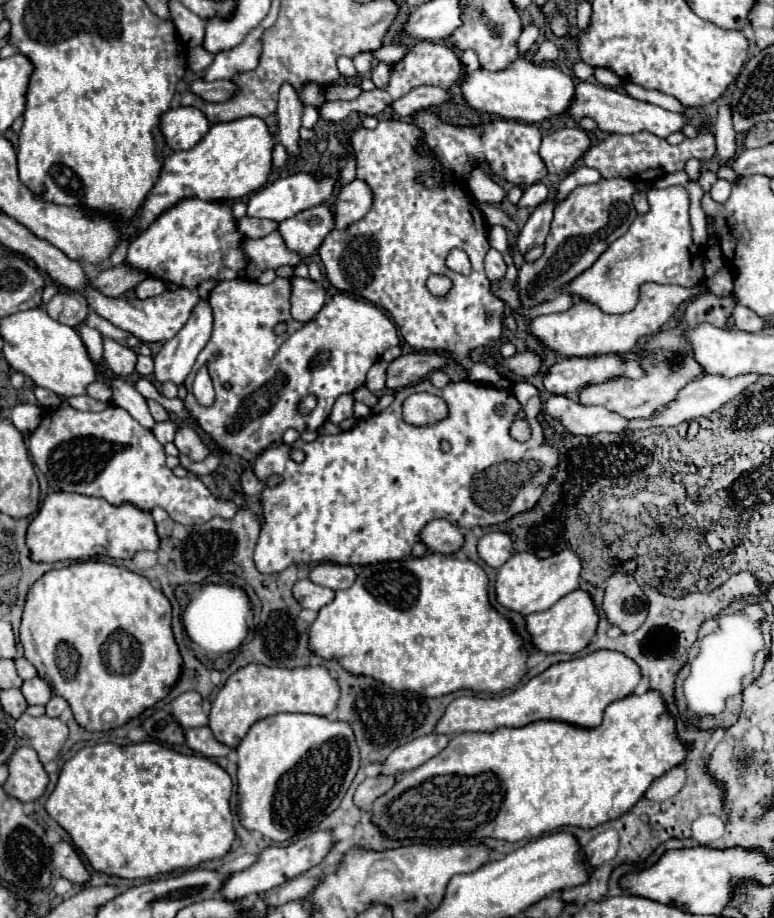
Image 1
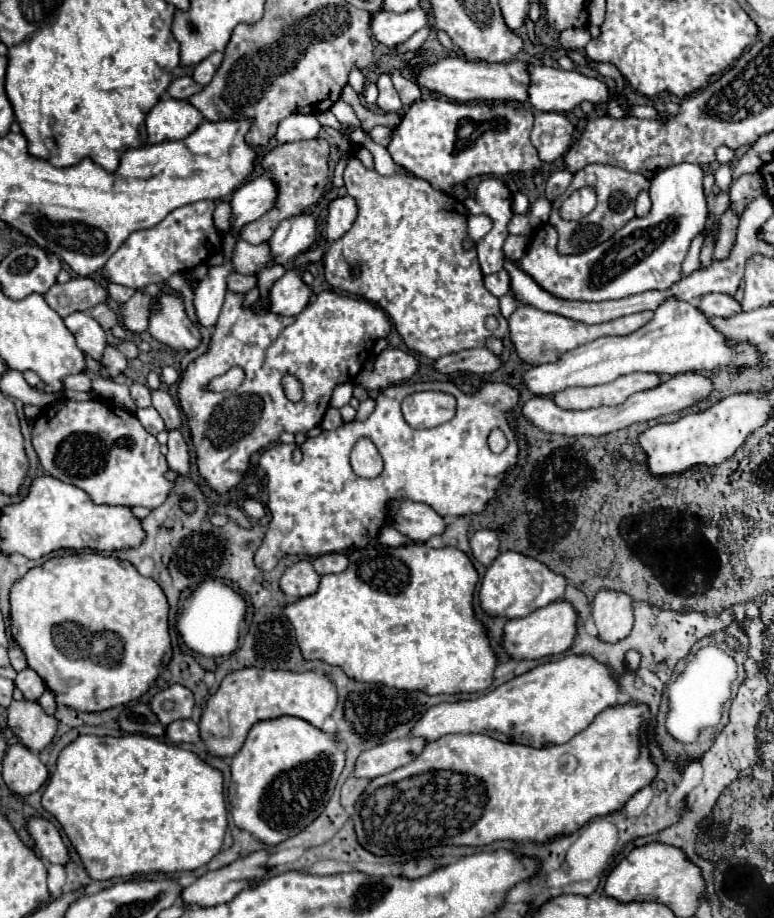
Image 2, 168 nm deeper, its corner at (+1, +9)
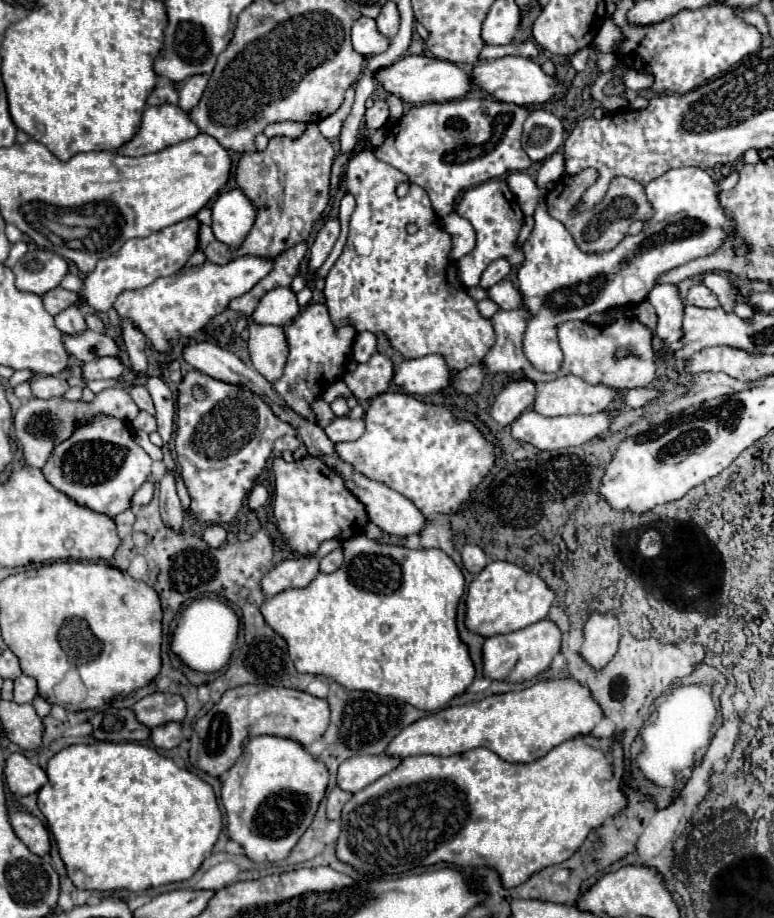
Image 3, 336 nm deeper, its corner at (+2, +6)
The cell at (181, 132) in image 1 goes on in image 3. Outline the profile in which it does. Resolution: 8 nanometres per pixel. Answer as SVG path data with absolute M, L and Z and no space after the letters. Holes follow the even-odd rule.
M146 106L138 134L128 144L118 148L118 152L124 156L144 156L178 144L182 140L190 140L198 132L198 126L180 106Z

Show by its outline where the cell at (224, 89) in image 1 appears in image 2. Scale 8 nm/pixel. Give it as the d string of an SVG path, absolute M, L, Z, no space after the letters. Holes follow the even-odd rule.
M179 77L175 81L171 81L167 93L173 97L173 99L189 99L191 95L199 93L203 87L197 85L191 77Z

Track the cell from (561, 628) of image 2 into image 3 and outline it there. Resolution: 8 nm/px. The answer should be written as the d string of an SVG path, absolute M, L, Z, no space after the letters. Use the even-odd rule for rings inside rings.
M548 618L536 624L530 624L522 630L510 632L510 634L490 636L484 642L484 650L482 650L484 652L484 676L494 678L494 680L506 680L506 682L530 680L550 666L552 658L560 652L560 642L562 642L562 632Z

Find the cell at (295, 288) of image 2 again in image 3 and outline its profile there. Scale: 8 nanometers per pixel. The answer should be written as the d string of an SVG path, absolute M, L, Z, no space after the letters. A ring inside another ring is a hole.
M274 288L270 290L258 304L254 312L254 322L258 324L276 324L282 326L282 322L296 318L300 312L296 294L292 288Z

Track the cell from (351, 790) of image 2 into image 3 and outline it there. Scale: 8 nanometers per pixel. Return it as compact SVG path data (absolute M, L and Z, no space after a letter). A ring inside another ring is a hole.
M334 788L330 794L328 794L328 808L326 808L326 814L328 814L328 820L338 820L340 814L342 814L342 808L344 804L352 798L350 792L342 790L342 788Z

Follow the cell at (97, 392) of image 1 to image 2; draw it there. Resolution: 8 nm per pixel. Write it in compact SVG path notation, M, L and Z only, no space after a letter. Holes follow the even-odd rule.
M77 373L77 375L67 375L61 379L63 383L63 391L71 389L71 391L89 391L91 389L91 379L85 373Z

